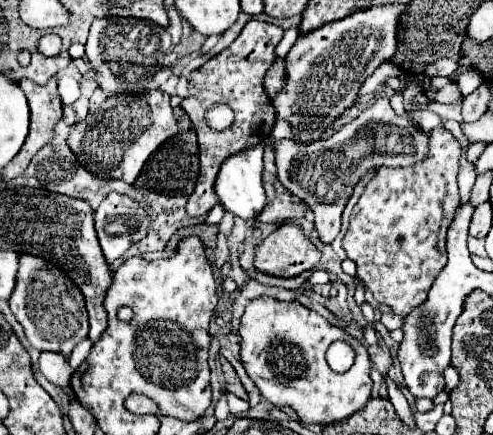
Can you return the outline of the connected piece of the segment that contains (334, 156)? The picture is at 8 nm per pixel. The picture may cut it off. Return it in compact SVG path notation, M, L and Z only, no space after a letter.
M377 99L371 107L367 107L357 119L343 125L339 131L335 131L329 139L317 139L309 143L295 143L295 141L281 141L275 149L277 159L277 179L281 185L291 191L293 195L301 197L309 209L315 213L315 231L319 233L319 239L323 243L331 243L341 229L341 213L357 185L357 181L371 169L377 167L411 167L417 161L423 161L429 153L429 135L435 127L443 127L441 117L429 109L411 111L397 115L389 103L389 99Z

